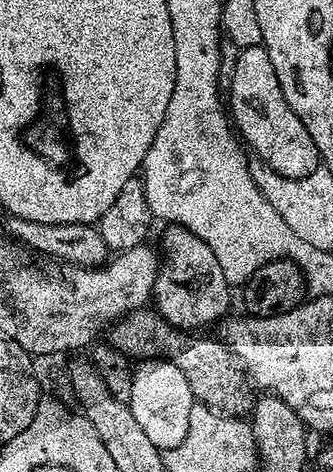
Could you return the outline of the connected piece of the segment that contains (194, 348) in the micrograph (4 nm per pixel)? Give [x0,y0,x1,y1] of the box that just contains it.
[108,306,255,416]

